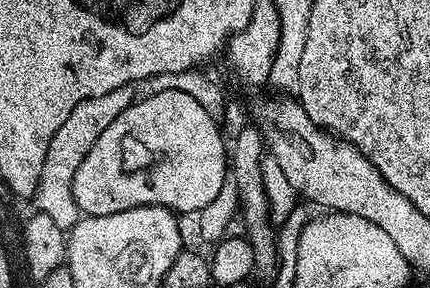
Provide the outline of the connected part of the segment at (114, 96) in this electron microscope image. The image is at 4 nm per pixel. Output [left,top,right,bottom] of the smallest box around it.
[34,85,136,231]

